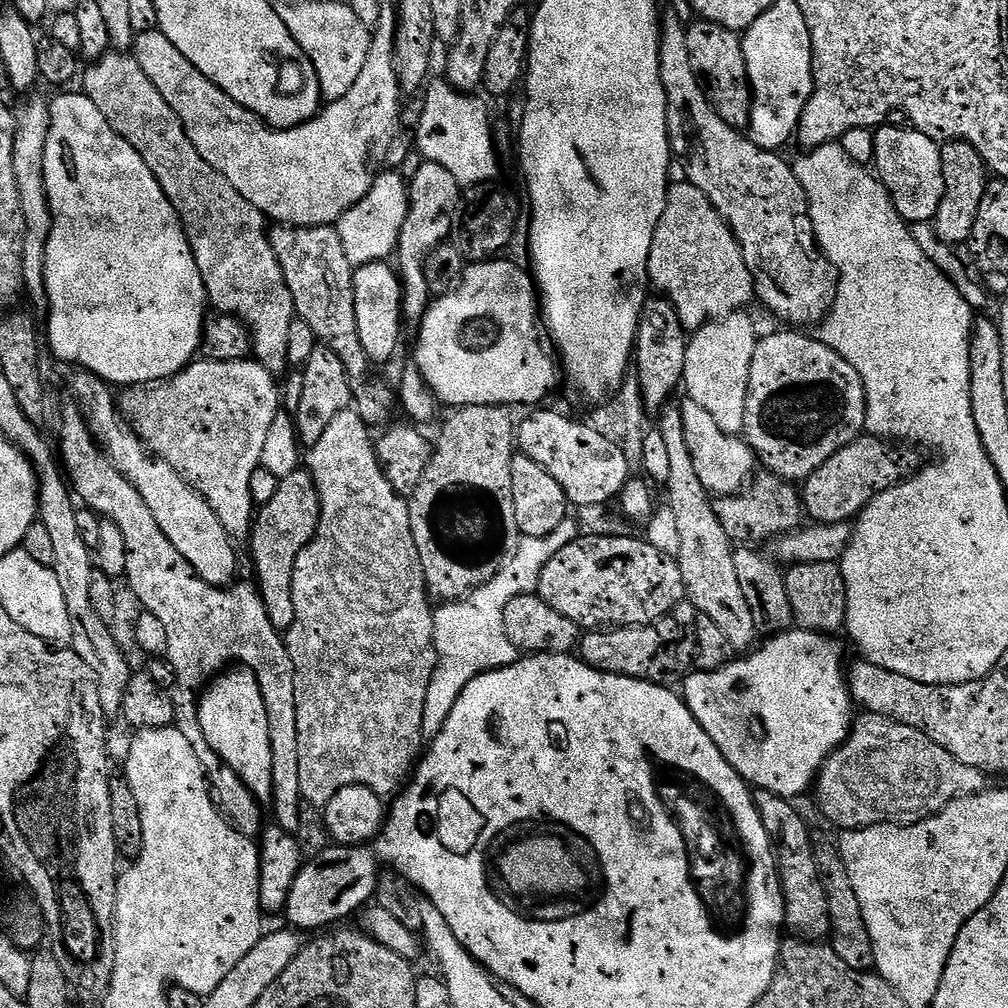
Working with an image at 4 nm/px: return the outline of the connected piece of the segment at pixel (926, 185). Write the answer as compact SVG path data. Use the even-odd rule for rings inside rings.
M880 126L875 129L876 141L872 152L876 155L875 175L884 183L884 189L892 195L894 206L901 218L909 225L935 221L938 206L942 206L944 175L942 174L942 154L940 144L915 128L890 128Z

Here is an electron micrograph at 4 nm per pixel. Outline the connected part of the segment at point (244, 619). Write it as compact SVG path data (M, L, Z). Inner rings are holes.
M65 407L64 424L58 431L58 437L58 456L72 492L85 509L114 522L114 526L122 530L128 551L124 571L126 581L140 599L140 608L158 618L166 628L169 642L166 659L176 675L176 687L170 692L176 715L174 726L190 742L198 762L202 762L216 811L244 836L256 838L261 835L262 804L252 796L239 774L224 764L210 748L199 725L198 693L229 666L243 666L257 676L262 698L265 699L266 714L269 715L273 752L272 800L276 804L274 820L285 832L295 833L299 826L301 798L298 786L298 710L296 706L290 706L288 698L288 663L292 659L285 637L277 632L266 614L257 585L236 582L225 588L216 588L207 584L188 565L186 558L170 546L170 538L166 538L158 522L154 522L154 514L150 514L150 506L142 502L142 494L134 490L131 482L113 466L103 448L96 443L79 407Z

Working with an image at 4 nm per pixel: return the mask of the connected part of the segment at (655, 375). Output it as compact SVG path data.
M656 294L645 299L636 331L634 376L636 372L636 380L640 383L638 395L649 413L662 411L668 399L675 394L676 388L678 392L683 385L689 339L689 333L678 318L678 312L667 298Z

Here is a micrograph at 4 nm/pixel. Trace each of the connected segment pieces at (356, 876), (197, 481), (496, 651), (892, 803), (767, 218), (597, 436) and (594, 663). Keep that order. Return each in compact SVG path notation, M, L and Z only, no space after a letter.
M332 846L321 860L309 859L294 878L294 886L289 892L286 907L286 915L292 923L289 925L296 930L324 930L339 925L344 922L339 920L354 915L356 911L359 913L376 895L376 856L370 849L368 846Z
M203 358L193 359L188 367L176 373L169 380L157 380L151 386L136 386L131 389L132 392L125 400L122 400L122 408L126 413L127 419L130 421L131 427L141 440L150 445L150 451L158 460L164 460L170 466L174 466L174 470L178 470L178 474L182 474L182 478L191 486L195 492L199 492L202 498L206 498L206 502L214 510L214 514L218 514L218 522L222 522L222 526L228 531L228 535L233 538L239 536L247 537L252 530L252 522L254 519L254 505L252 503L252 479L256 472L261 471L262 465L262 449L266 443L270 426L274 418L281 412L282 388L278 383L277 377L270 370L262 367L254 358L245 358L243 360L235 360L234 362L214 362Z
M575 519L564 520L554 529L554 534L546 534L546 538L530 538L521 536L516 549L503 566L480 588L460 600L444 602L434 612L434 642L436 643L436 669L434 678L430 678L430 690L426 690L426 714L422 714L422 730L425 737L431 738L442 730L446 718L450 718L450 710L454 710L454 702L474 682L474 678L483 672L492 672L495 668L505 668L518 659L518 653L510 638L506 638L506 626L502 622L502 614L510 598L527 596L535 593L540 587L542 566L558 554L558 550L570 546L581 530Z
M861 711L855 717L852 731L844 739L843 746L836 749L829 756L826 763L820 767L820 775L816 777L814 793L816 792L816 804L820 807L821 814L830 823L837 824L840 830L859 830L862 828L872 828L876 824L899 824L901 826L905 824L917 824L920 820L937 816L952 800L959 800L961 796L974 796L978 792L985 791L986 784L984 784L984 780L986 780L985 773L980 772L974 766L966 766L962 762L958 762L958 758L954 758L954 754L942 750L942 746L938 746L938 742L930 742L930 738L926 738L926 734L914 730L914 726L902 726L896 720L882 718L882 714Z
M668 9L661 17L660 40L659 40L659 74L666 78L667 85L664 90L667 96L667 132L669 144L672 148L673 157L681 164L686 176L685 179L698 190L706 194L710 198L711 204L718 210L719 214L725 222L730 225L732 232L736 236L736 241L739 243L740 249L743 252L743 258L746 259L746 266L749 267L751 276L755 280L755 290L757 299L780 319L790 322L792 326L806 327L806 324L817 325L822 321L832 308L833 300L836 297L837 282L839 276L835 266L825 258L823 252L820 251L819 245L816 243L816 236L813 230L812 220L808 217L808 196L805 193L805 188L796 176L793 165L789 164L780 157L777 151L766 149L757 146L751 140L751 137L744 135L739 129L731 127L720 115L716 113L715 108L708 99L707 91L701 82L698 73L692 68L690 62L690 50L687 27L684 22L681 22L679 16L672 10Z
M540 410L529 411L532 413L521 424L519 421L514 432L515 443L522 455L538 462L546 474L551 474L554 482L562 486L569 505L577 509L615 501L630 480L624 448L603 433L590 430L583 419L571 420L560 412L536 411Z
M685 598L678 606L674 606L674 610L653 624L585 631L578 645L579 659L599 672L648 680L652 684L664 684L667 676L683 677L693 667L696 659L697 615L694 605Z

